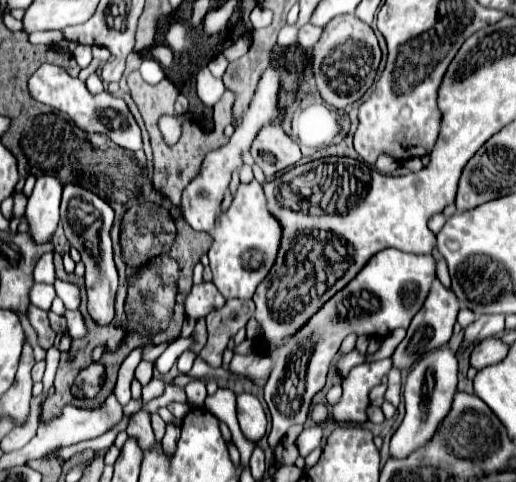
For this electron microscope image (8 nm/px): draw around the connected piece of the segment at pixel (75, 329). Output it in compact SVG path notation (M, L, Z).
M66 310L66 322L68 322L68 334L72 338L82 338L86 334L86 326L84 326L84 318L82 314L70 314L70 310Z

